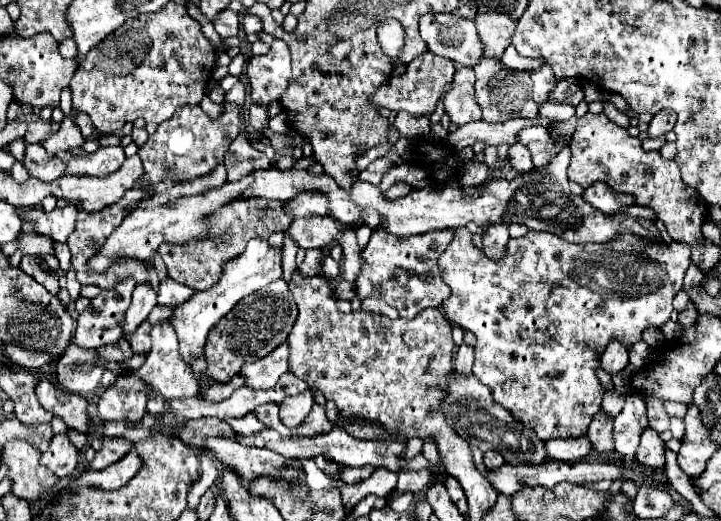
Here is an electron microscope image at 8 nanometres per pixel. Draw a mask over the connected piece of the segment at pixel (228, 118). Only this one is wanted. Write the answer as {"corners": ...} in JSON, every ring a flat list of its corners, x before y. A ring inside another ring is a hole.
{"corners":[[224,102,224,110,218,118,206,114,198,104,184,104,178,112,162,122,158,130,140,146,138,156,144,162,146,178,158,180,162,172,178,172,178,180,194,180,200,174,208,174,216,164,224,162,224,154,232,144,234,136,240,134,240,108,236,104]]}

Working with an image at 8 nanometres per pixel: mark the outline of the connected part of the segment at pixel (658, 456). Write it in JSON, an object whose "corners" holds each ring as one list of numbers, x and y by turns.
{"corners":[[646,428,642,432,642,438,640,438,640,446,636,450,636,458,642,462,642,464,648,464,648,466,662,466,664,464,664,442,662,438,658,436,658,432,654,432,652,428]]}

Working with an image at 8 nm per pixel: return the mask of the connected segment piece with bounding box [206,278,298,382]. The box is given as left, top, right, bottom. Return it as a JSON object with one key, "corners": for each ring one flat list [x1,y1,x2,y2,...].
{"corners":[[280,278,270,282,266,288,246,296,238,302,208,334,206,344,206,364,208,376,214,380,230,380,246,362,256,362,268,356,274,348,286,342,290,328,294,324,294,316,298,310,294,308,294,298,290,296,288,284]]}

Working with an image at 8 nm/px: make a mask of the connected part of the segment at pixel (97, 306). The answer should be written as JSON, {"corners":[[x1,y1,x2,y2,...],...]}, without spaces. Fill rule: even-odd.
{"corners":[[122,280,112,290,102,290,100,296,90,300,90,306,78,316,74,342,86,348,116,342,124,330,126,308,134,290,134,280]]}

